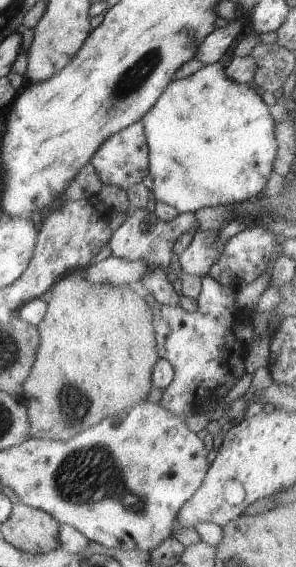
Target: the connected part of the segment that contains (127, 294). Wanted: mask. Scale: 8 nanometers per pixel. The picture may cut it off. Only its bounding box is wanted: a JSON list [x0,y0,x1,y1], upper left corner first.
[19,272,161,442]

